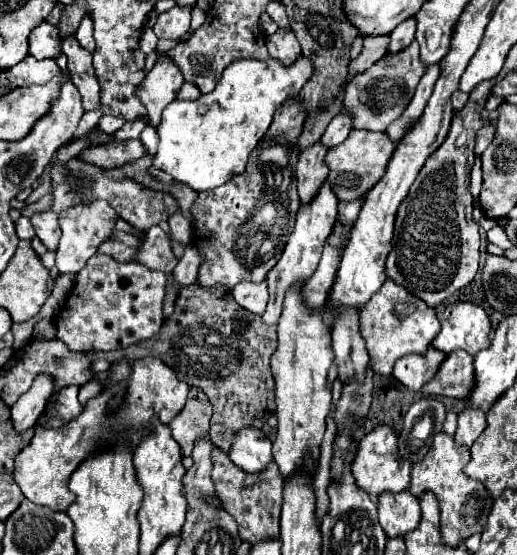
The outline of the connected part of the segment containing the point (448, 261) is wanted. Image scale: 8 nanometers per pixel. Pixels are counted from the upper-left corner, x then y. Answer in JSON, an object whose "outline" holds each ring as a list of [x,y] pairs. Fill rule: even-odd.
{"outline":[[[499,77],[483,81],[469,93],[467,105],[453,117],[447,139],[429,155],[395,217],[393,249],[387,257],[385,273],[395,283],[405,283],[405,289],[421,297],[429,307],[441,305],[443,299],[469,285],[479,267],[479,227],[471,217],[473,197],[469,193],[469,173],[473,165],[475,133],[483,123],[481,109],[497,79]],[[459,135],[467,135],[465,147],[455,147]],[[447,161],[451,161],[451,167],[445,167]]]}

